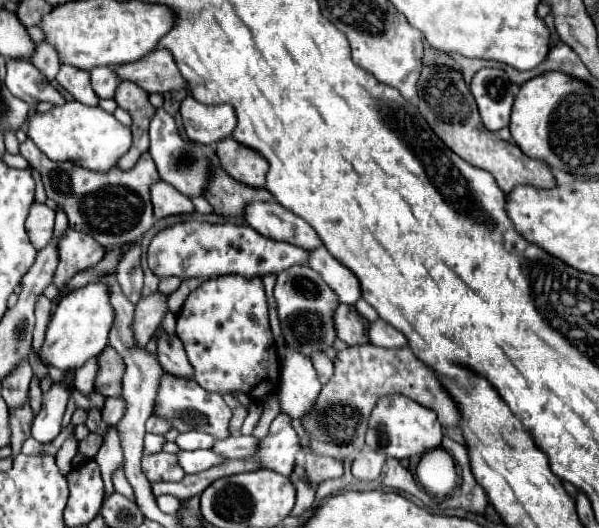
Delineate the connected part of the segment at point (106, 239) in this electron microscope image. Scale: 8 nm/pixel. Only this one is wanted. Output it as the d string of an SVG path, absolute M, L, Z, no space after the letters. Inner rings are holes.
M30 139L20 143L20 155L28 161L32 169L40 173L48 199L56 201L64 209L70 227L92 235L104 249L136 243L152 227L154 215L152 203L148 199L148 187L156 183L160 177L156 175L156 167L148 151L142 153L138 163L128 171L122 171L118 167L112 167L108 171L92 171L78 167L70 161L58 163L40 153Z

